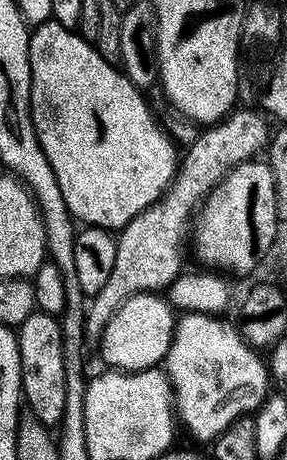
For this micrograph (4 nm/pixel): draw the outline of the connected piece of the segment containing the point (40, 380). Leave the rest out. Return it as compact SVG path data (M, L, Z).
M35 310L17 329L18 348L22 362L22 393L33 416L46 428L59 426L66 412L66 374L62 324L46 311Z

